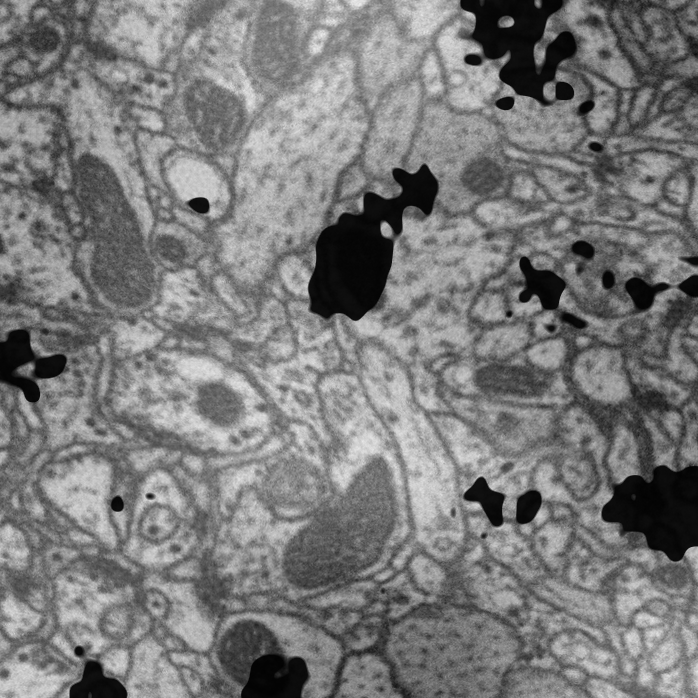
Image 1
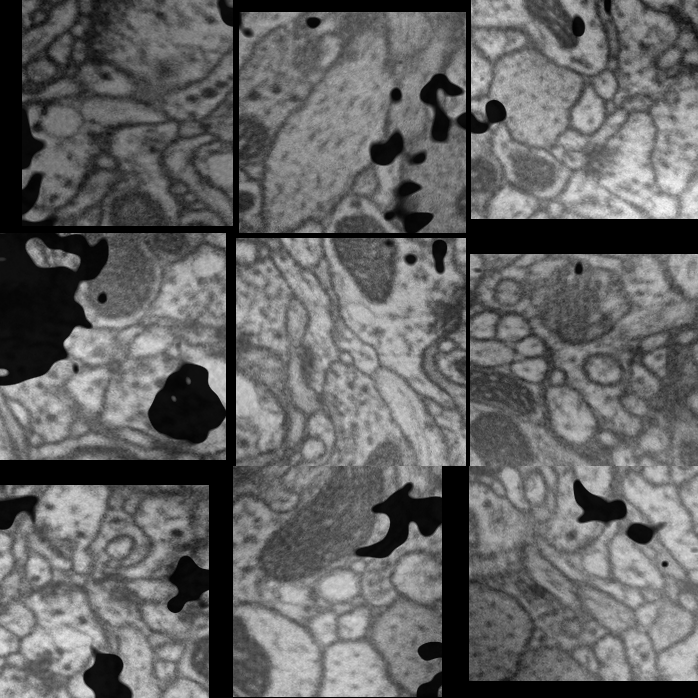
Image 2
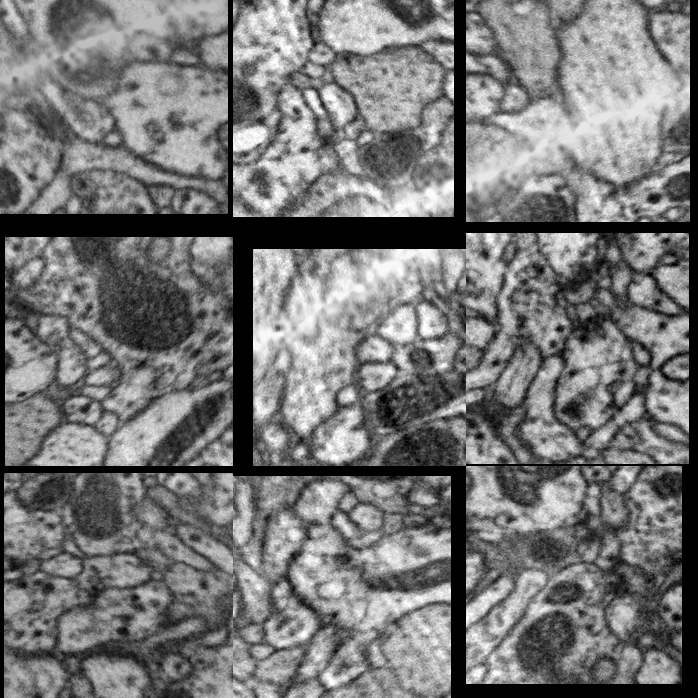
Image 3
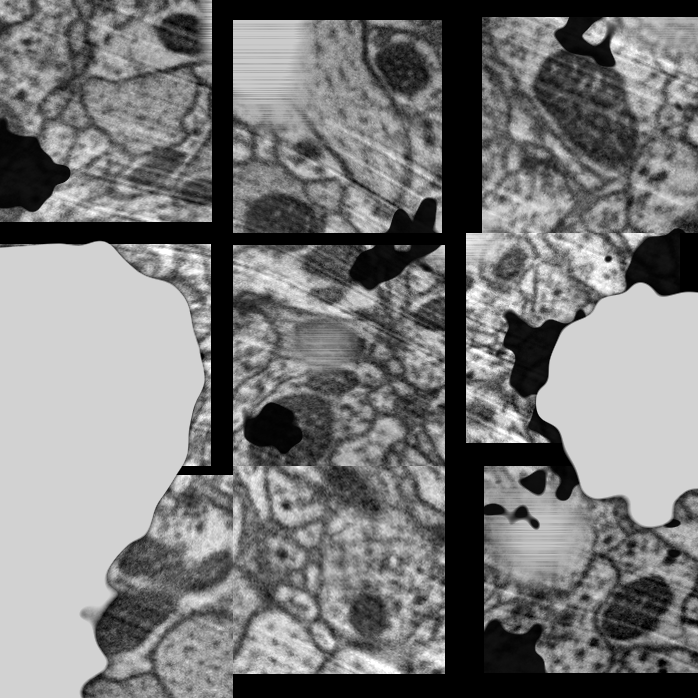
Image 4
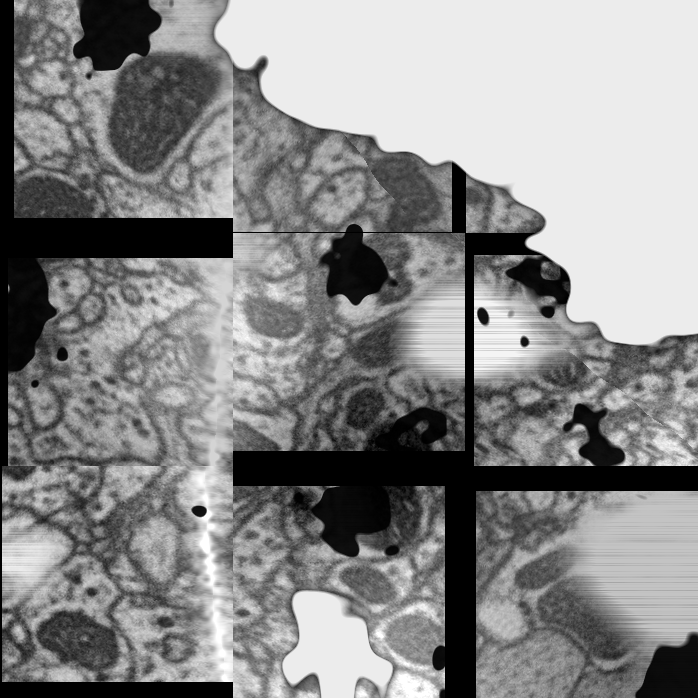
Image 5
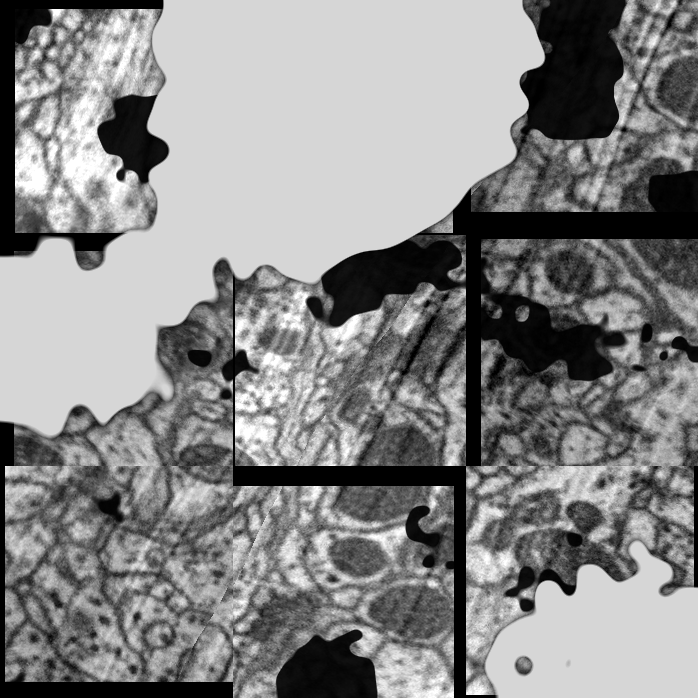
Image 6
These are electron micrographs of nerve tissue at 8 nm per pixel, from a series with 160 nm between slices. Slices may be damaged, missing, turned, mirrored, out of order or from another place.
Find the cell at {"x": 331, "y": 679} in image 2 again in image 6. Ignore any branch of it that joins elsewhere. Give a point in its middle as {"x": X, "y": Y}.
{"x": 412, "y": 695}

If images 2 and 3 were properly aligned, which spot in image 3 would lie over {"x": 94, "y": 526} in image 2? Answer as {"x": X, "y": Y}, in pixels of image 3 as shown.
{"x": 546, "y": 263}

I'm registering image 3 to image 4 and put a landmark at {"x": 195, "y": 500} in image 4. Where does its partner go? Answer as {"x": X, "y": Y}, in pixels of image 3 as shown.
{"x": 404, "y": 521}

